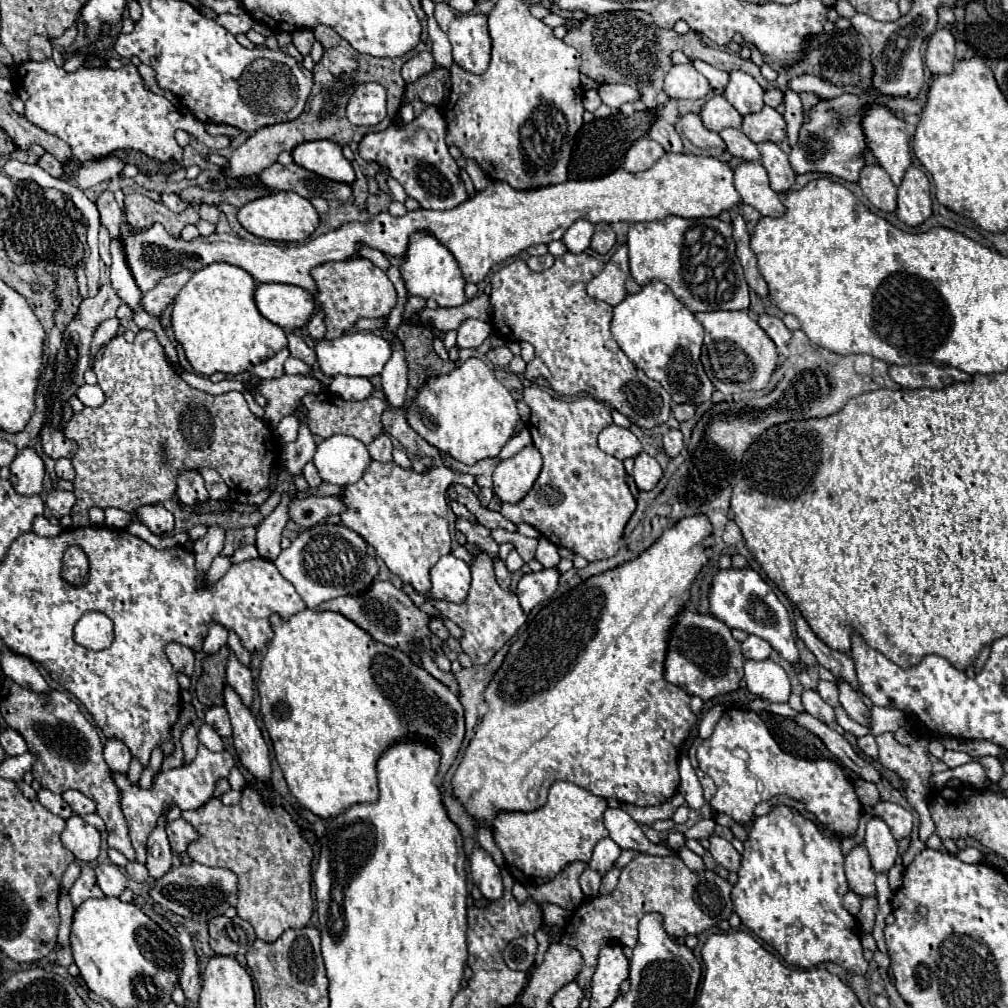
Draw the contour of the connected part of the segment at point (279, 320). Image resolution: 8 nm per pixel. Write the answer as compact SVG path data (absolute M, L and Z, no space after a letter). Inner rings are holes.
M261 283L255 301L263 317L283 329L301 329L315 313L315 299L297 285Z

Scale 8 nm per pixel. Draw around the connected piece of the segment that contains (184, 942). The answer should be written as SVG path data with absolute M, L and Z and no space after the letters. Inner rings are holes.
M177 927L179 933L179 943L183 949L183 971L179 977L179 985L185 993L185 997L193 1003L199 1001L199 991L201 991L201 975L199 975L199 957L195 953L193 941L189 937L189 933L183 927Z

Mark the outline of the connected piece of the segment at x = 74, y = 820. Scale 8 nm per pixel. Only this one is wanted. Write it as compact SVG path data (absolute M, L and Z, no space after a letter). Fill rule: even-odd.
M79 815L67 819L67 827L61 833L61 843L79 861L95 861L99 855L101 835L95 827L85 823Z

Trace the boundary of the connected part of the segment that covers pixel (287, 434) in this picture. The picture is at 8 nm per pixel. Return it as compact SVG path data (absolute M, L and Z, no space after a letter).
M287 415L281 419L281 423L275 429L275 435L281 443L291 443L297 439L297 429L299 429L299 421L295 415Z

